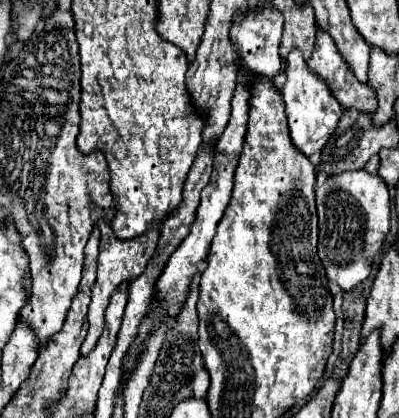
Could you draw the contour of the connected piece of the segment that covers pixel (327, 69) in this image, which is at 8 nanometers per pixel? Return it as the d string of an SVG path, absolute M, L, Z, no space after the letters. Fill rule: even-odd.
M318 31L316 49L312 53L312 59L308 61L308 67L328 85L328 89L344 109L356 109L360 113L376 111L376 95L372 95L372 89L368 89L366 85L352 79L352 71L348 71L348 65L344 63L344 59L340 59L336 45L332 43L332 39L328 39L328 35L324 35L324 31Z

